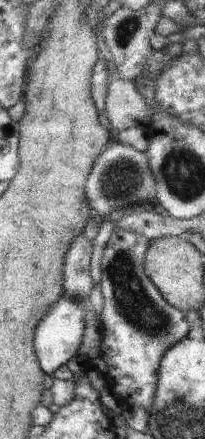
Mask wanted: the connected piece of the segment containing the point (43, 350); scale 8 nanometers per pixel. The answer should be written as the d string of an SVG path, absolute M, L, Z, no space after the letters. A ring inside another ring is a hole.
M62 296L56 304L50 306L50 312L40 320L40 324L36 328L34 344L38 360L46 375L54 378L54 372L58 368L65 366L79 354L86 329L85 310L87 306L87 299L68 299L66 296Z

